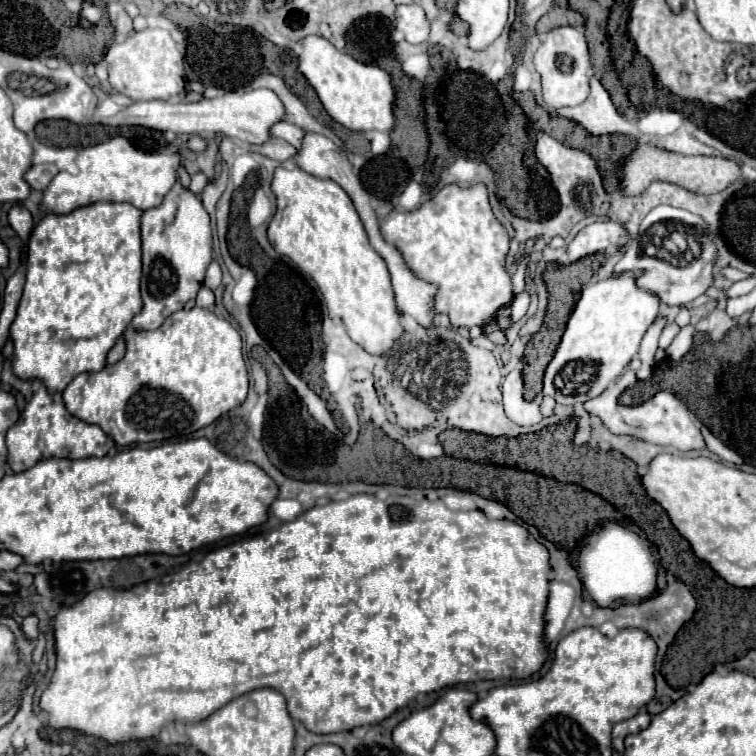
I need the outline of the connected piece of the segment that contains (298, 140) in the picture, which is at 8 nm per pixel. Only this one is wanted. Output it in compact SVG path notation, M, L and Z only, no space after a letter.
M282 121L282 123L278 123L278 125L272 127L272 137L276 137L276 139L284 139L284 141L288 141L290 145L294 145L294 147L298 149L298 147L302 147L304 131L302 131L300 127L292 125L292 123Z

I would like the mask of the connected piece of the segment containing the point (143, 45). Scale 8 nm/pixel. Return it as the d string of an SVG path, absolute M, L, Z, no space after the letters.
M144 29L124 43L114 43L104 55L104 65L108 67L110 85L134 101L170 101L184 89L184 55L166 29Z

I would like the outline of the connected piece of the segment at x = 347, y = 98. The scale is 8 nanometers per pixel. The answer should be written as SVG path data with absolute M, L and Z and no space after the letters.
M310 35L300 41L302 49L298 55L298 69L304 73L308 83L316 89L328 115L352 131L382 131L390 133L394 127L394 99L396 89L390 75L378 67L356 61L344 51L344 47L334 47L324 37Z

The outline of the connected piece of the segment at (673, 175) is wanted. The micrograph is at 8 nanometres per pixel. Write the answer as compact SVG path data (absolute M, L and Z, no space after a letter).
M638 145L638 149L632 151L630 159L624 167L624 179L622 179L622 195L640 195L648 189L652 181L670 181L680 187L686 187L694 193L712 195L724 191L728 185L742 179L742 169L736 161L726 157L710 157L710 155L682 155L674 151L666 151L654 145Z

